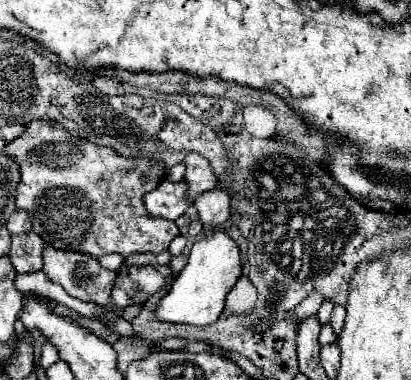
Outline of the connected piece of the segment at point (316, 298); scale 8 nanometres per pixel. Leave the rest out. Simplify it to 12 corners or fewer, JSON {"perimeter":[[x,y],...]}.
{"perimeter":[[310,292],[298,310],[292,312],[294,320],[300,316],[316,314],[324,296]]}

